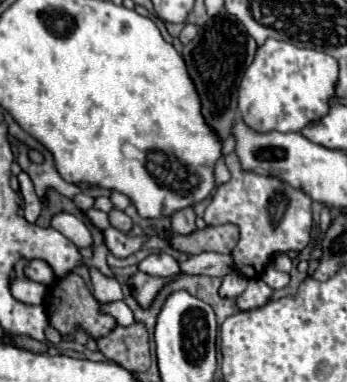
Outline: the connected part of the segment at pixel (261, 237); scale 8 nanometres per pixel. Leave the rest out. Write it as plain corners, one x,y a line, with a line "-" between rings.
235,151
225,155
225,165
231,173
231,181
217,187
209,207
205,209
205,221
227,221
241,229
241,239
231,251
231,257
239,273
243,273
247,279
257,279
263,275
263,269
269,265
271,257
307,247
313,227
311,199
279,179
247,173
239,165

